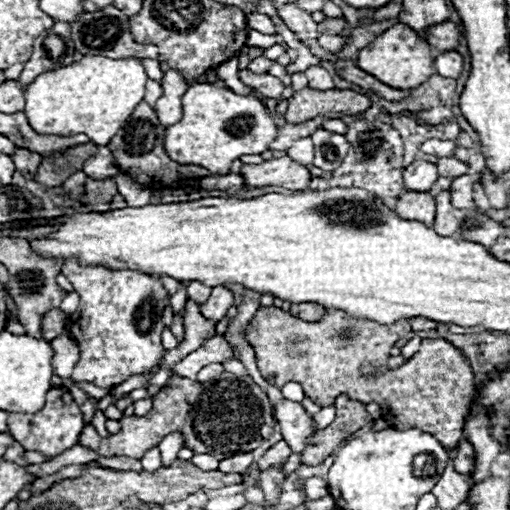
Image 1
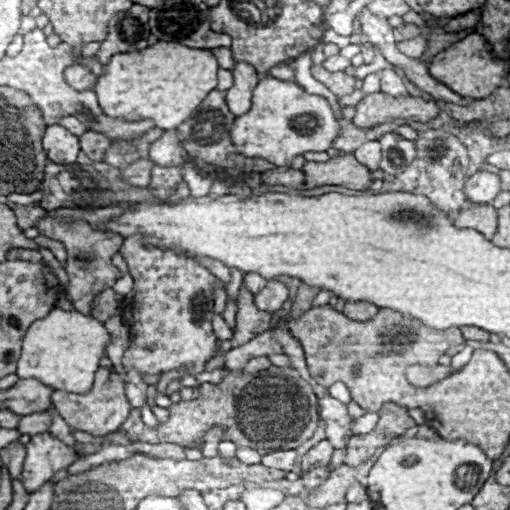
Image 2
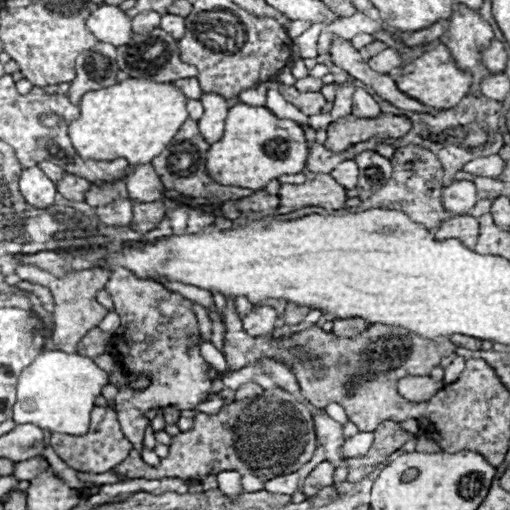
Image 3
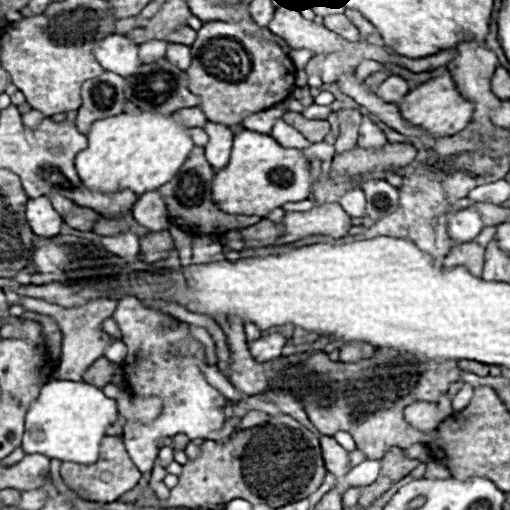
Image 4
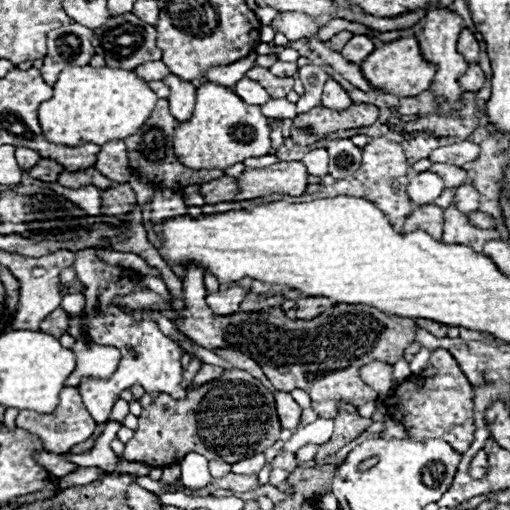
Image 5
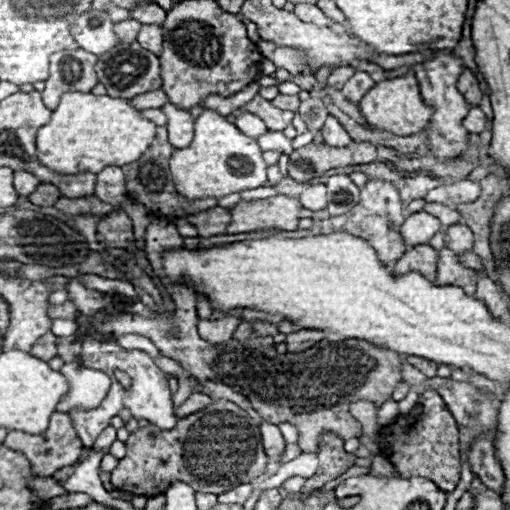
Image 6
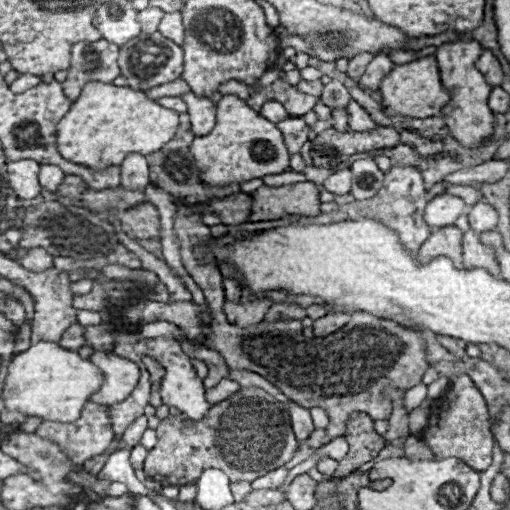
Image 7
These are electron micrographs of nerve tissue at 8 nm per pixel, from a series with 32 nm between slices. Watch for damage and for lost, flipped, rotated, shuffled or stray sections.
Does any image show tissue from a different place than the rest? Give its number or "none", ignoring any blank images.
none

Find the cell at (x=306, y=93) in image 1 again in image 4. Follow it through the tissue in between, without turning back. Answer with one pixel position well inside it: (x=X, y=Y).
(x=348, y=165)

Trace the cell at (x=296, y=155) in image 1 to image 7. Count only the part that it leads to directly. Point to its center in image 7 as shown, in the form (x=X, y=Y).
(x=339, y=183)

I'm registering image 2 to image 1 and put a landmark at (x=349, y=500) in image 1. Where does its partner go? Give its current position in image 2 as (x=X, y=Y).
(x=388, y=504)

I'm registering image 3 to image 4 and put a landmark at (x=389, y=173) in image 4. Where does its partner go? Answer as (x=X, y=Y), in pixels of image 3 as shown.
(x=383, y=146)

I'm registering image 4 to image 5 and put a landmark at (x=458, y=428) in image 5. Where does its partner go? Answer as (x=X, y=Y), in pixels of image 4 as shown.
(x=503, y=468)

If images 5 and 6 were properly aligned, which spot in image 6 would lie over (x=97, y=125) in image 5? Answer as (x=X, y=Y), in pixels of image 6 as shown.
(x=96, y=150)

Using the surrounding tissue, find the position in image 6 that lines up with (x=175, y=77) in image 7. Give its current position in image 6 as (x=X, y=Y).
(x=154, y=89)

